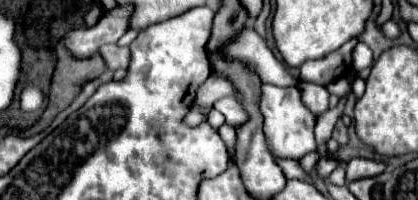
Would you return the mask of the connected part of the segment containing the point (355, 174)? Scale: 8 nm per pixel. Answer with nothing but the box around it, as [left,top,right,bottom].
[346,158,386,182]

